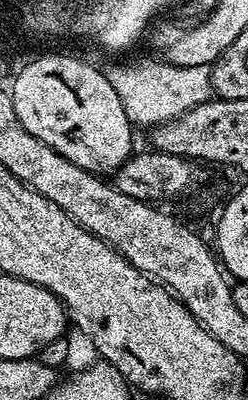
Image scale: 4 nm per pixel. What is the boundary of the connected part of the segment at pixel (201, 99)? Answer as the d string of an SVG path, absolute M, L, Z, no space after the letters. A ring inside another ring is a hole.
M130 59L127 63L110 63L104 67L108 85L116 89L120 105L135 128L153 129L172 121L188 109L207 103L214 95L210 67L204 65L176 65L158 59Z

